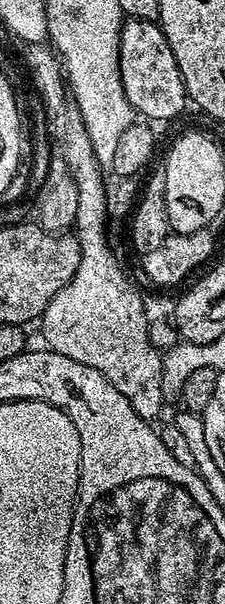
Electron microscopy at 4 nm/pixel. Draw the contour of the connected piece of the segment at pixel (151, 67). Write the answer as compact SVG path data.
M130 18L122 25L119 64L123 92L142 119L154 123L169 122L184 112L187 95L183 76L179 72L179 64L175 64L175 52L171 52L171 44L167 44L167 36L156 21Z

